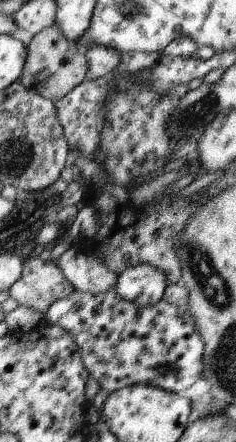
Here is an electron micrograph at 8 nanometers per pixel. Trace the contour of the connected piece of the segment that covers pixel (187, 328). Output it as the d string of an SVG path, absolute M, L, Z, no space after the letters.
M73 290L70 295L55 300L46 309L43 321L55 324L73 338L86 371L98 382L98 397L106 397L120 387L136 384L152 385L164 391L177 392L188 389L194 381L202 378L204 343L198 329L194 327L192 315L188 315L187 309L180 309L162 299L148 307L136 307L134 303L124 301L115 291L90 295Z

